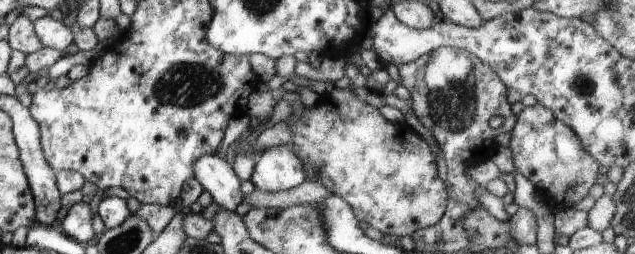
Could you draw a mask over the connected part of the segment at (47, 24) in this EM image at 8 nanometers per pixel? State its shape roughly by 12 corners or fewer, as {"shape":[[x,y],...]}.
{"shape":[[45,16],[33,22],[39,41],[65,54],[73,43],[67,22]]}

